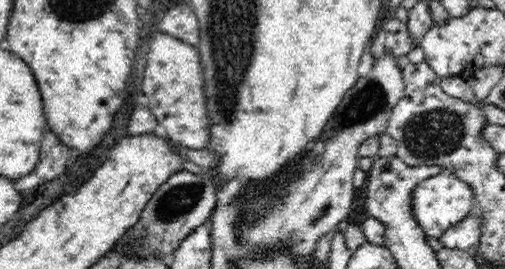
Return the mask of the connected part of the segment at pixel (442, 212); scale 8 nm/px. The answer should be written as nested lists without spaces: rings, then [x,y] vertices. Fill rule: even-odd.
[[[445,172],[434,177],[428,177],[418,183],[410,193],[410,207],[412,217],[423,229],[425,235],[438,237],[446,229],[456,225],[466,216],[472,215],[472,194],[474,191],[464,181]]]

